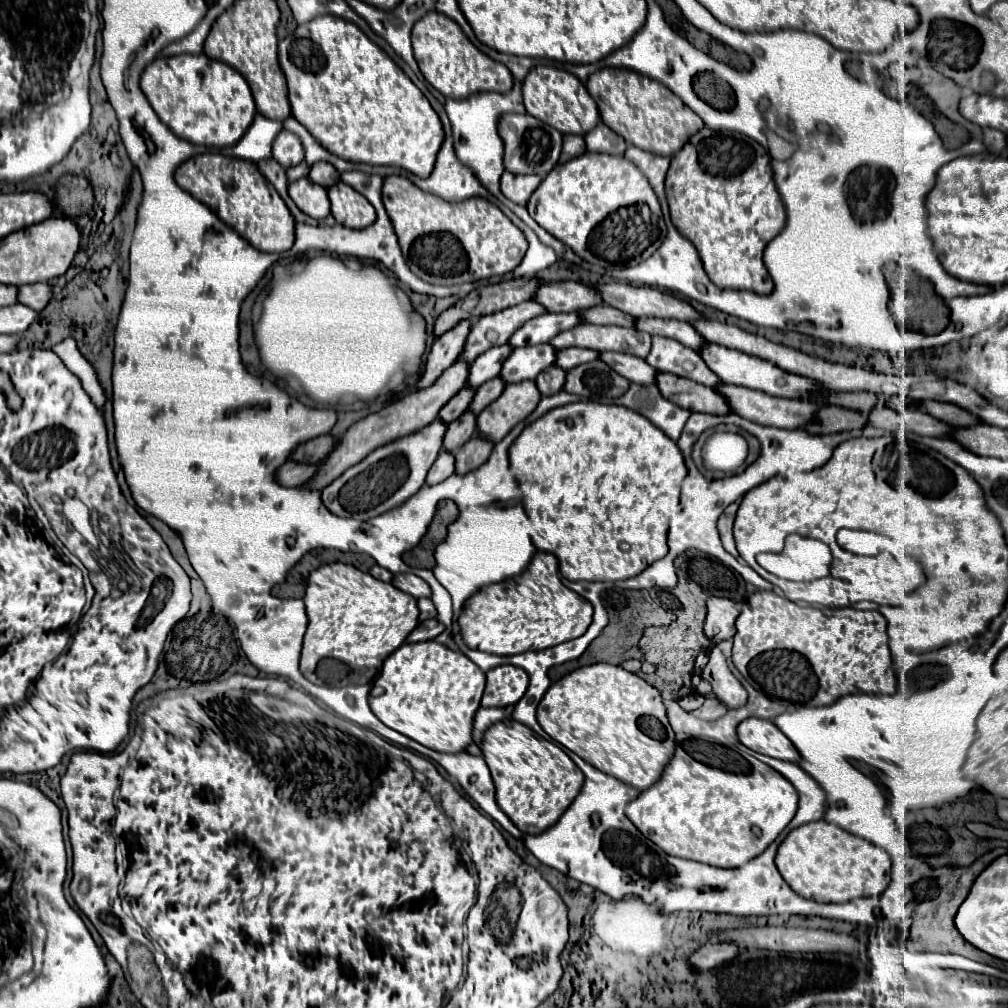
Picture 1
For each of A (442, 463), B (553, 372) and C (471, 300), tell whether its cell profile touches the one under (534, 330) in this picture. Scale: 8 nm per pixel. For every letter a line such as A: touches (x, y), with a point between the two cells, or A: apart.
A: apart
B: apart
C: apart

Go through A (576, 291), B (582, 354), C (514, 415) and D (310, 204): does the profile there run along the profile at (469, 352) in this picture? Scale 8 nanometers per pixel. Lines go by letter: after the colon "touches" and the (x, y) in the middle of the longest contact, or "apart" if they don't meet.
A: touches (539, 304)
B: apart
C: apart
D: apart

